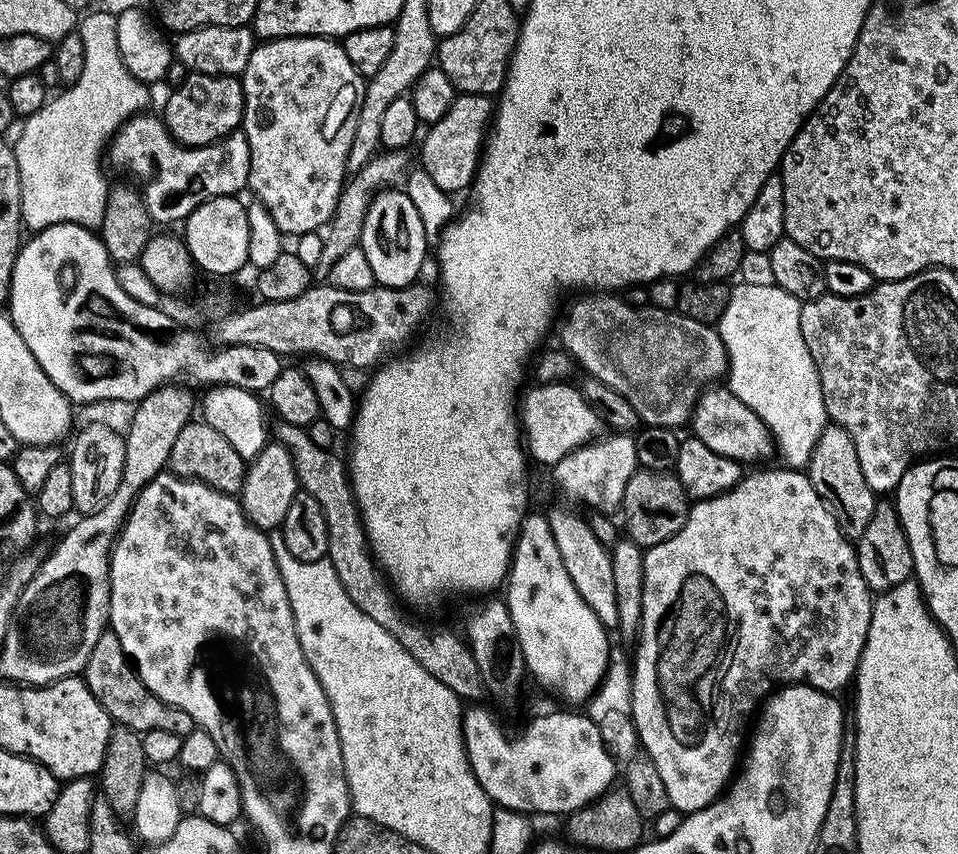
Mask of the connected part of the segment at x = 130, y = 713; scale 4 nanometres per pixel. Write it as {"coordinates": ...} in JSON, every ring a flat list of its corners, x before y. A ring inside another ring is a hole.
{"coordinates":[[110,630,104,632,102,638,98,638,98,646,94,646,94,654,90,654,90,662,84,667,82,679,88,683,90,694,98,698,106,714,119,727,141,734,154,730,170,730,170,734,185,738,191,737,191,732,197,731,194,718,190,718,190,714,164,704,144,685,128,655,122,650,122,642,118,642,118,638]]}

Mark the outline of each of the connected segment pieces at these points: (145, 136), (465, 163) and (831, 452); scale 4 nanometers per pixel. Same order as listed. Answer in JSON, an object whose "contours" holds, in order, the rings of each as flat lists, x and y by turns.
{"contours":[[[159,115,133,116,121,126,110,148,112,168,116,172,133,172,140,179,144,204,157,225,183,225,198,206,207,200,241,195,250,178,250,142,242,130,205,148,186,148,170,134]],[[460,94,450,106,450,114,446,114,442,122,431,125,423,133,422,143,419,145,420,160,424,163,421,164,422,170,430,174,430,179,437,184,438,190,449,194,467,193,476,183,493,119,493,97]],[[835,426,825,428,812,460,808,463,806,475,810,478,814,490,818,490,826,506,836,516,838,526,844,531,845,536,858,538,866,532,866,526,870,526,870,518,874,518,878,493,870,490,870,485,862,475,862,462,858,462,854,438,850,438,845,428]]]}

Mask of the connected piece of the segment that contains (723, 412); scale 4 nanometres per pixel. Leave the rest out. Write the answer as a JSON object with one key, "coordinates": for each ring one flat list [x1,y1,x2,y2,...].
{"coordinates":[[713,386,701,395,696,403,696,413,692,415,690,428,693,428,695,439,706,442,714,454,722,454,722,458,736,460,742,466,756,464,759,460,768,460,777,455,776,439,772,431,743,404,737,396,724,386]]}

